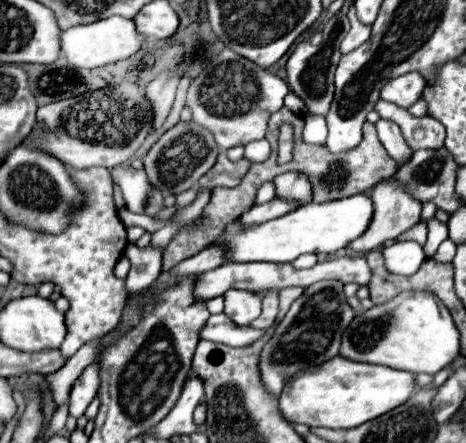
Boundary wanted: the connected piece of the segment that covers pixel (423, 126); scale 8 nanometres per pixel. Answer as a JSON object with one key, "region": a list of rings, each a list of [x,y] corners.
{"region":[[[379,100],[375,104],[375,110],[381,114],[381,118],[399,124],[403,138],[407,140],[407,144],[413,150],[421,150],[421,148],[435,150],[435,148],[443,146],[445,126],[441,126],[439,120],[435,120],[433,116],[415,118],[405,108],[401,108],[397,104],[389,104],[385,100]]]}

